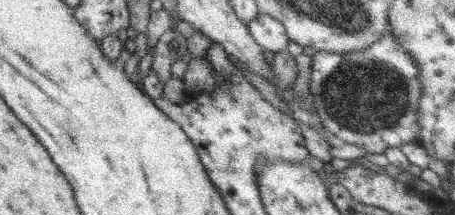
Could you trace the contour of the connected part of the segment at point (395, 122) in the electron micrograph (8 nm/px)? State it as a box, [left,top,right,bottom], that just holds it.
[309,27,424,154]

